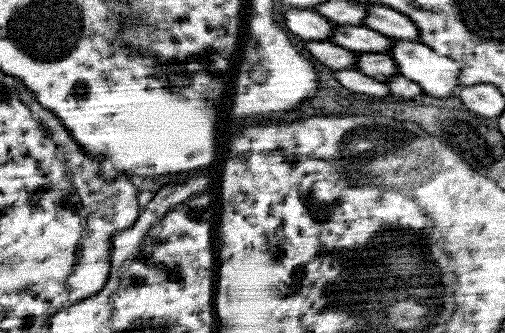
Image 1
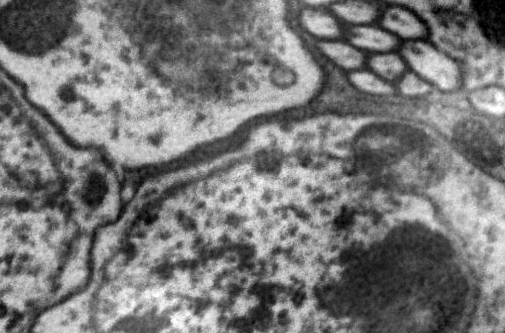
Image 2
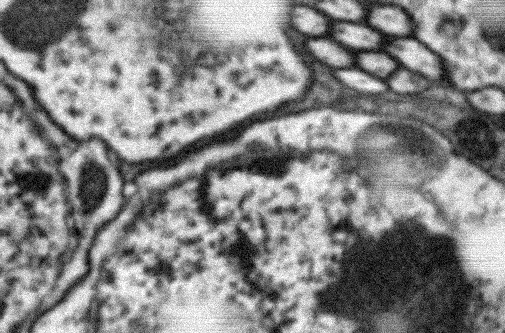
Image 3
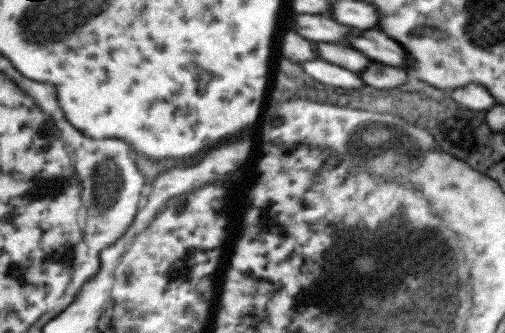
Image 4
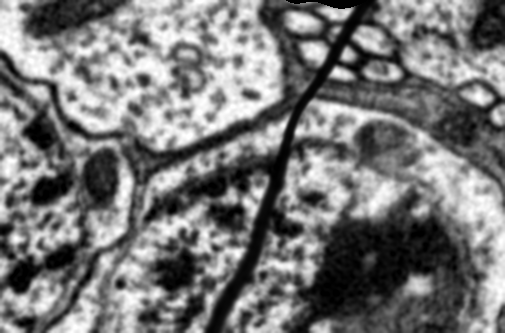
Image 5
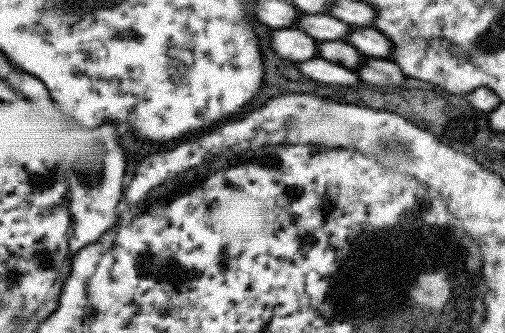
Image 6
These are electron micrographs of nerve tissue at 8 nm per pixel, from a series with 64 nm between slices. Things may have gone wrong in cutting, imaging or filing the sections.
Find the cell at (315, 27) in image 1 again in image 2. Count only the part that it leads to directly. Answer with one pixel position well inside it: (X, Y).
(320, 24)

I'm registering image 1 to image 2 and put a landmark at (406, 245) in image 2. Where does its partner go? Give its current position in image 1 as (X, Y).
(390, 243)

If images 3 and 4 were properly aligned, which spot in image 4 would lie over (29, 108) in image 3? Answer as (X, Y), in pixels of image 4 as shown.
(43, 111)

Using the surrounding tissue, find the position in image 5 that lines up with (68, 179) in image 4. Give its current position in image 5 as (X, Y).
(66, 182)

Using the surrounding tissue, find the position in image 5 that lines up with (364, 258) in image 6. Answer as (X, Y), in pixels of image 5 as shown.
(349, 251)

